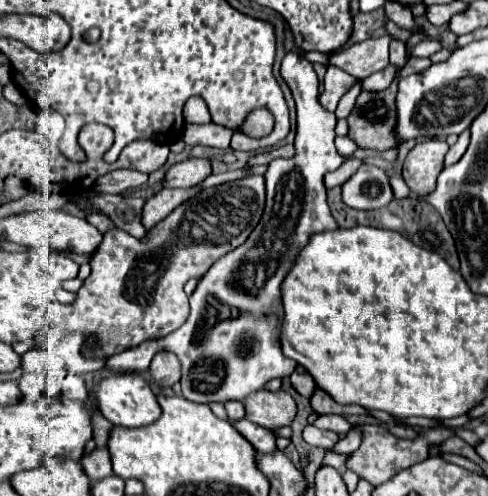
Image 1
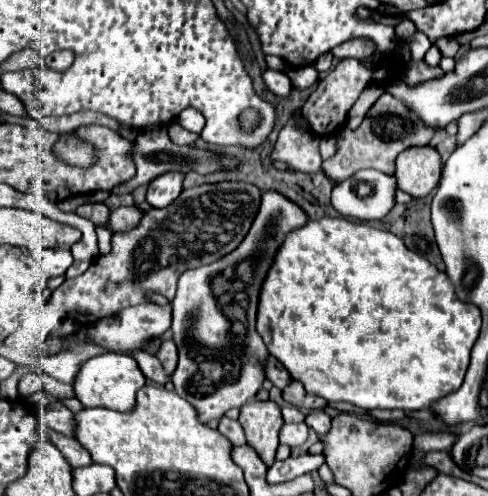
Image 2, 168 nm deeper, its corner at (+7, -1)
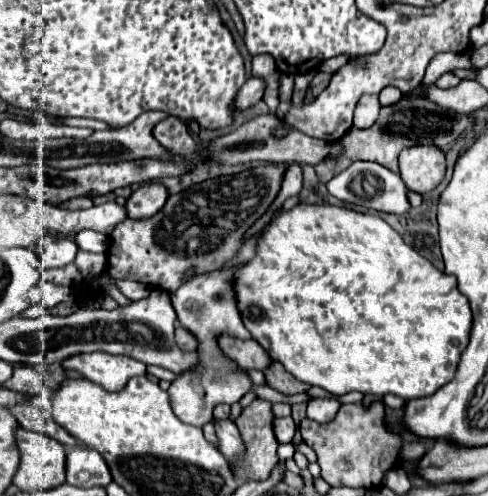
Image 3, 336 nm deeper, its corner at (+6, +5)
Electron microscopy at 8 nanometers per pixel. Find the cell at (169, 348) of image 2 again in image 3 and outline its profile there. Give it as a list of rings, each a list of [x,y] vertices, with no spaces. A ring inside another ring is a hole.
[[[182,326],[176,328],[176,344],[182,352],[192,352],[196,350],[196,342],[194,342],[194,336],[190,336],[190,332],[186,332]]]

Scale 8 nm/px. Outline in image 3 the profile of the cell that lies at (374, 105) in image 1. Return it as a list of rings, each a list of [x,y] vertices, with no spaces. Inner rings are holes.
[[[402,96],[396,104],[380,108],[378,120],[366,128],[350,128],[342,138],[342,154],[336,158],[326,158],[316,166],[318,178],[326,184],[336,174],[346,170],[354,160],[370,160],[386,166],[392,172],[398,172],[398,154],[402,148],[416,146],[416,144],[436,144],[440,148],[448,148],[454,140],[472,124],[472,114],[456,114],[452,110],[442,110],[440,106],[432,104],[430,100]]]

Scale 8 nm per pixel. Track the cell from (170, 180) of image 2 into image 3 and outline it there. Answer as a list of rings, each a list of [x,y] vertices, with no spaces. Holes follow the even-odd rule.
[[[146,182],[142,184],[126,202],[126,210],[130,218],[148,218],[156,214],[168,198],[168,190],[160,182]]]

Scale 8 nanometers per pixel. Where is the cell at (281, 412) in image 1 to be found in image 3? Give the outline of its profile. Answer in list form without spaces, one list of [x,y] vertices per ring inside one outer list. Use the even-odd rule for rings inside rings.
[[[254,400],[236,418],[236,426],[246,442],[246,458],[234,464],[238,480],[262,480],[270,476],[270,470],[278,464],[278,440],[274,436],[272,404],[266,400]]]

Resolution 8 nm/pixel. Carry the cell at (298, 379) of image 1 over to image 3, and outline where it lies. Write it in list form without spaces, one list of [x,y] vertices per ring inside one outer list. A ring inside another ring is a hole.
[[[230,336],[220,338],[220,348],[226,356],[230,356],[238,366],[246,370],[266,370],[272,364],[270,354],[258,346],[256,340],[238,340]]]

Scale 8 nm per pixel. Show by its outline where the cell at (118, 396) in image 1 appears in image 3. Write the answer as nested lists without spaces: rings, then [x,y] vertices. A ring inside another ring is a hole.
[[[106,352],[70,356],[62,362],[62,366],[78,372],[82,378],[102,386],[108,392],[124,390],[128,380],[134,376],[146,376],[146,364],[128,356],[114,356]]]

